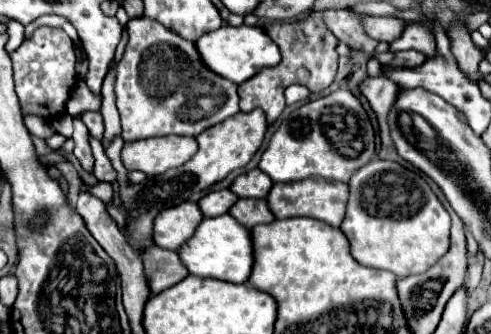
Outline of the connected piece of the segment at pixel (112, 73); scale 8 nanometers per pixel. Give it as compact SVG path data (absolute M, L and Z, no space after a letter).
M110 69L106 79L104 79L104 85L102 85L102 117L104 117L104 125L106 125L106 131L104 131L104 139L102 139L102 145L108 147L112 137L120 135L120 115L118 115L118 109L116 109L116 95L114 95L114 81L116 81L116 69Z

